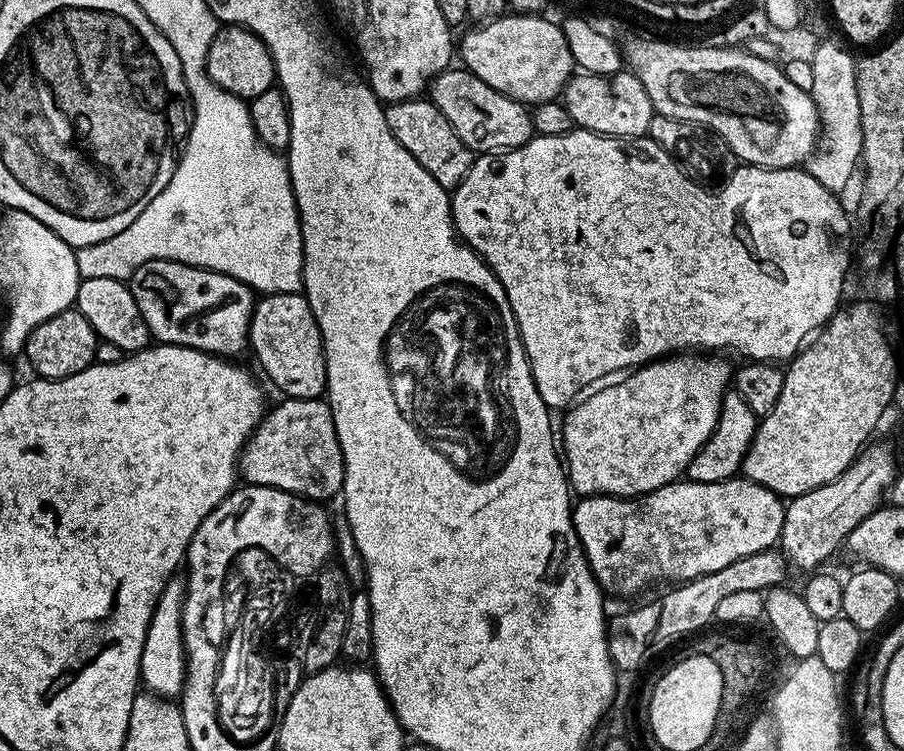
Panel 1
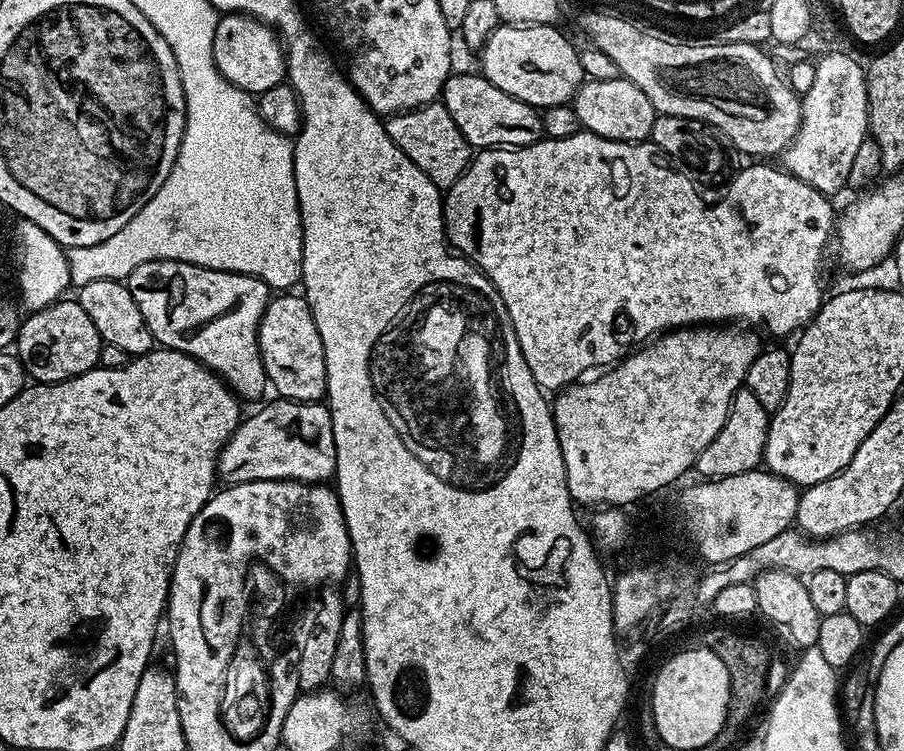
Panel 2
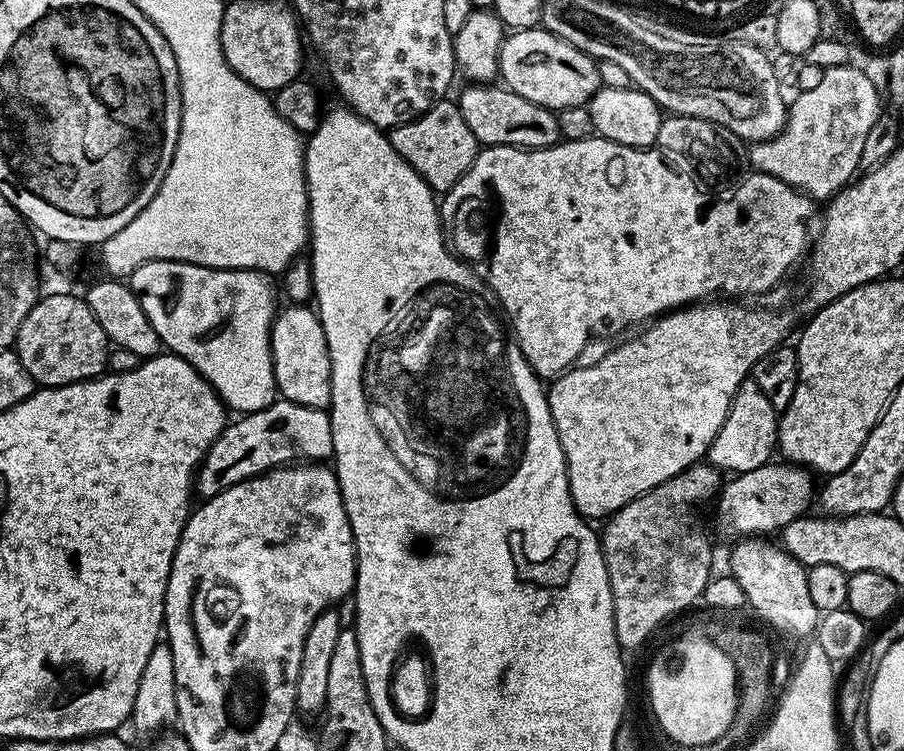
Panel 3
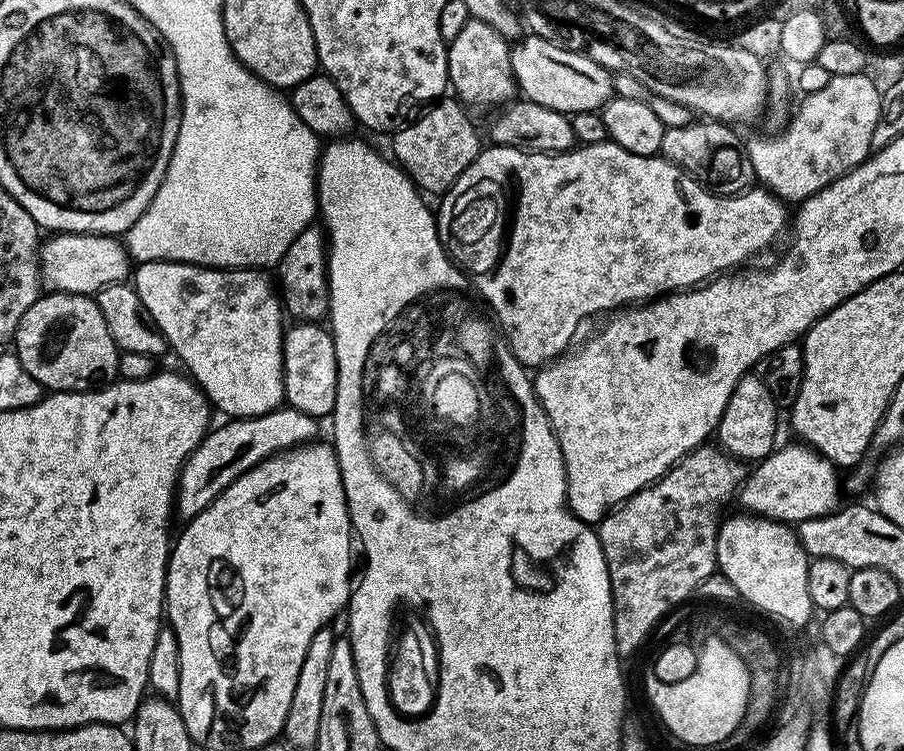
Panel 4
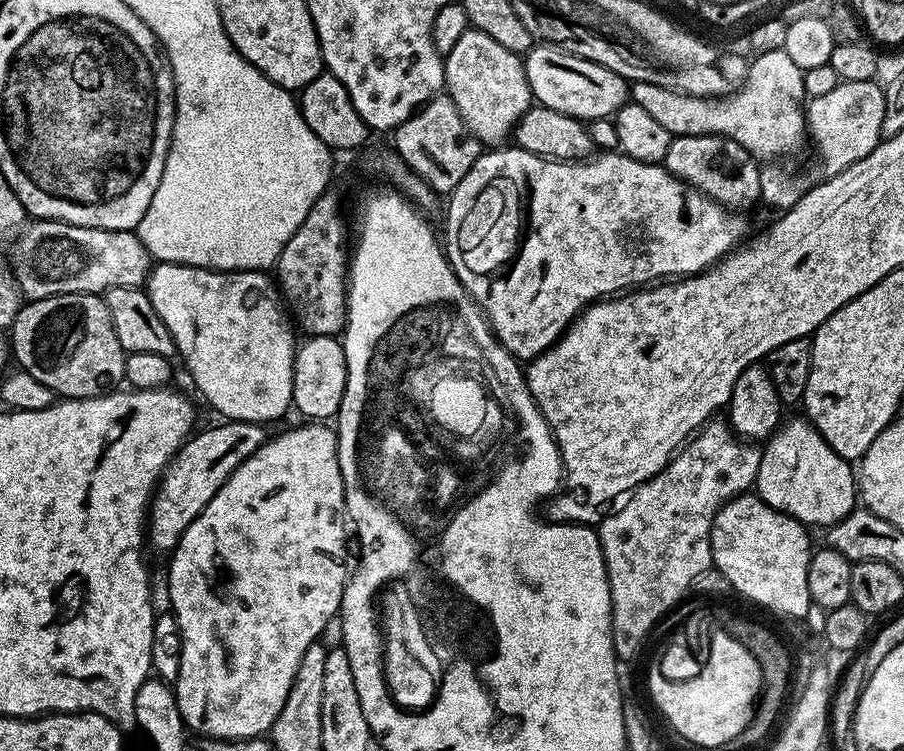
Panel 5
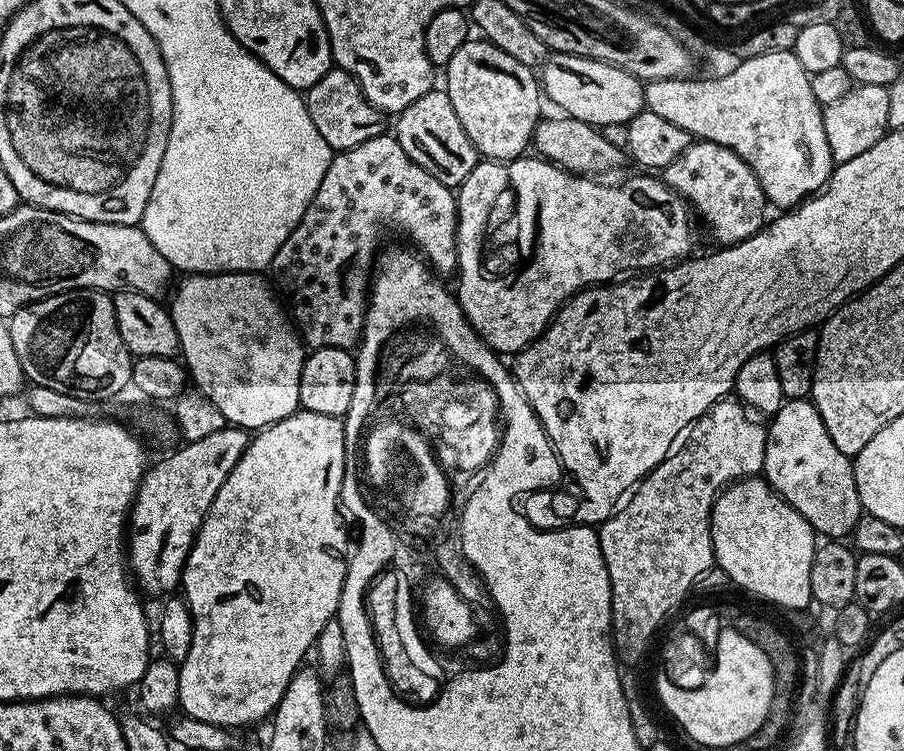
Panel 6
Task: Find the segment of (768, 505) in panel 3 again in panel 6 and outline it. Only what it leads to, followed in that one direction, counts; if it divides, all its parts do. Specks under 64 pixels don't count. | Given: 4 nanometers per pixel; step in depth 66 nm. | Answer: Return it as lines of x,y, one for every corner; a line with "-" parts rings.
785,399
767,429
763,479
787,504
794,506
821,537
844,538
847,532
849,535
862,515
852,460
834,446
811,399

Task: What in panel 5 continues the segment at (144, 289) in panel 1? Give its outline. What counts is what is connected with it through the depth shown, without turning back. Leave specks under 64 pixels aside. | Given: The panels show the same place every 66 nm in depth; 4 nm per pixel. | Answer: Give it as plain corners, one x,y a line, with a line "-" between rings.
157,263
148,273
146,281
146,291
154,310
158,310
158,318
166,322
166,330
176,343
176,351
179,359
184,359
184,364
188,367
188,372
192,375
192,380
196,383
198,391
204,395
204,400
216,412
221,412
221,417
228,420
250,421
252,423
269,423
280,417
286,410
289,411
293,396
293,359
296,357
298,342
294,334
291,317
276,287
275,281
263,271
242,271
242,272
216,272
213,268
195,268
189,264
165,264

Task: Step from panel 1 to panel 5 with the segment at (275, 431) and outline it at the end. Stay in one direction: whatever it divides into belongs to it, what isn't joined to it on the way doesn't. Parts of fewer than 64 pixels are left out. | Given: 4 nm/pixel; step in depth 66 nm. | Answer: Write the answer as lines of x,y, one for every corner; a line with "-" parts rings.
228,420
220,423
224,424
216,424
213,428
206,429
205,432
197,431
184,441
180,451
169,460
163,476
160,477
160,483
156,485
156,490
152,494
150,511
146,516
146,536
151,547
153,544
158,551
164,552
164,554
171,553
182,538
186,526
190,526
190,522
198,519
202,510
210,502
210,498
214,498
214,494
218,494
218,490
224,485
226,478
230,478
230,474
234,474
234,470
238,466
242,466
242,462
246,462
246,458
250,458
250,454
257,452
265,442
264,430
266,428
263,423
242,420

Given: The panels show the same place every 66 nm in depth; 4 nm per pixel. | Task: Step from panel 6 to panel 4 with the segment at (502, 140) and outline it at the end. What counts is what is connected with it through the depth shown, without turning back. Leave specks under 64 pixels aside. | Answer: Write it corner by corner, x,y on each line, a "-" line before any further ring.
468,19
448,44
448,82
451,91
456,91
453,93
465,105
477,104
480,108
492,109
507,105
518,92
516,79
512,77
509,41
504,40
498,30
486,26
486,22

